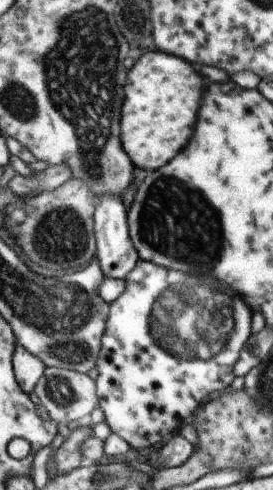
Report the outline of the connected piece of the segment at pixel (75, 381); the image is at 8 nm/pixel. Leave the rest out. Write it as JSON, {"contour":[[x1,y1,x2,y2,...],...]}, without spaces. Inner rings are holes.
{"contour":[[47,367,45,376,38,382,34,394,43,405,51,419,59,425,67,426,70,422,90,417,99,407,101,400,97,394,97,384,88,376,76,371,60,367]]}

